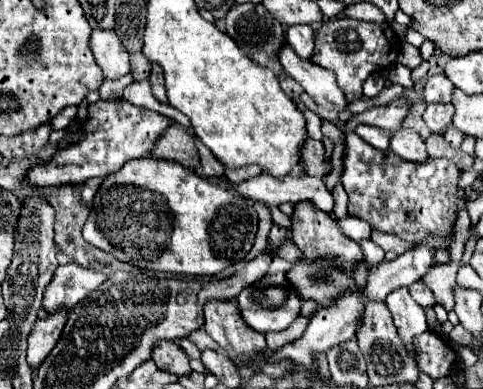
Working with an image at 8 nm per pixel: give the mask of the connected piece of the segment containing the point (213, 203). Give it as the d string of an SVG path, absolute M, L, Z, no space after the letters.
M142 157L126 161L120 171L108 175L98 187L92 211L82 229L84 241L110 253L122 263L130 263L142 271L162 271L190 277L214 277L220 271L240 263L252 249L258 227L258 215L252 201L226 191L220 185L198 177L194 171L166 159Z

